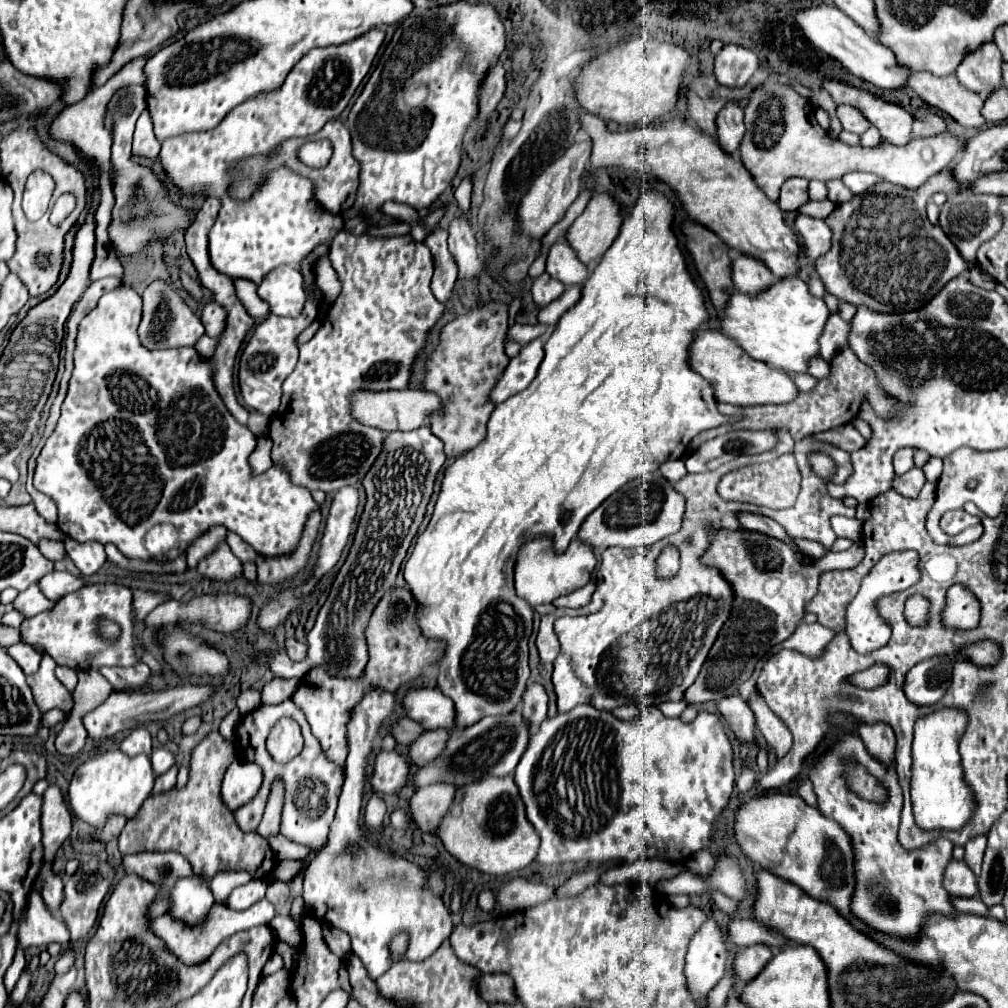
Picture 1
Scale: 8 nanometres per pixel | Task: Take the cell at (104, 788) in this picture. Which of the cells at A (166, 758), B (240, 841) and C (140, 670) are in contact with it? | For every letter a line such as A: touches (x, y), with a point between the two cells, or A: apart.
A: touches (151, 767)
B: touches (139, 809)
C: apart

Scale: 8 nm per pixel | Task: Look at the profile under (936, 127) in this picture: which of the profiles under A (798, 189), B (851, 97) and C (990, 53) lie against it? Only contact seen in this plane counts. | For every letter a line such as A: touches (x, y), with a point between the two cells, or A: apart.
A: apart
B: touches (912, 125)
C: apart

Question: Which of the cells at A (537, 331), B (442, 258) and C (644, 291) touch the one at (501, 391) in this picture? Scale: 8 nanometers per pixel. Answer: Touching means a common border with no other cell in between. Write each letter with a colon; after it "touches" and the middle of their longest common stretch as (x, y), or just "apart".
A: touches (532, 340)
B: apart
C: touches (532, 380)

